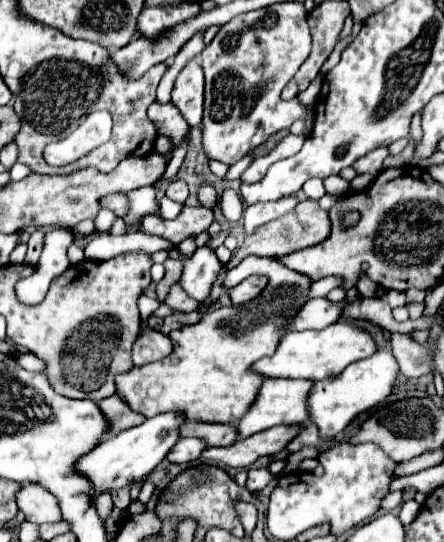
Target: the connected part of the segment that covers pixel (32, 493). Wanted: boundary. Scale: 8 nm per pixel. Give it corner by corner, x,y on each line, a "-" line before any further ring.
25,484
17,492
17,504
19,510
25,514
25,518
33,524
61,522
61,508
57,504
57,498
45,488
41,488
39,492
35,484

